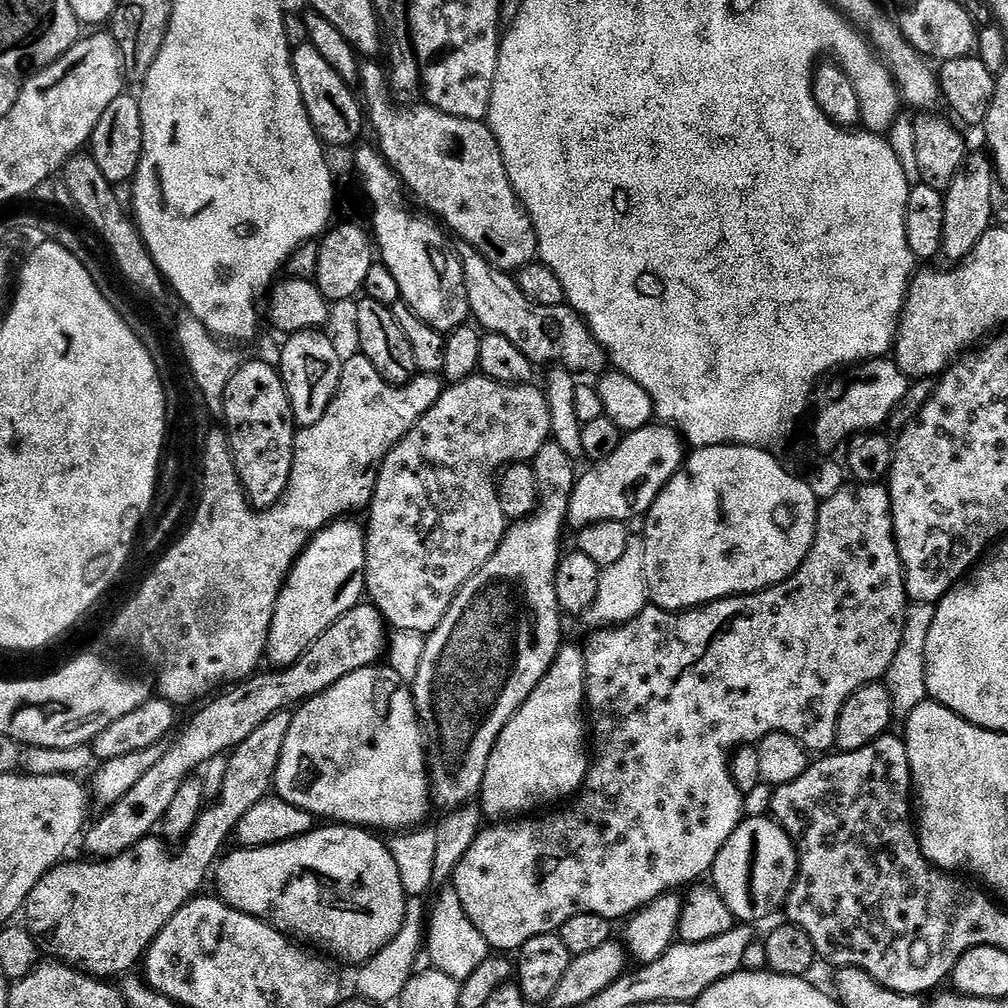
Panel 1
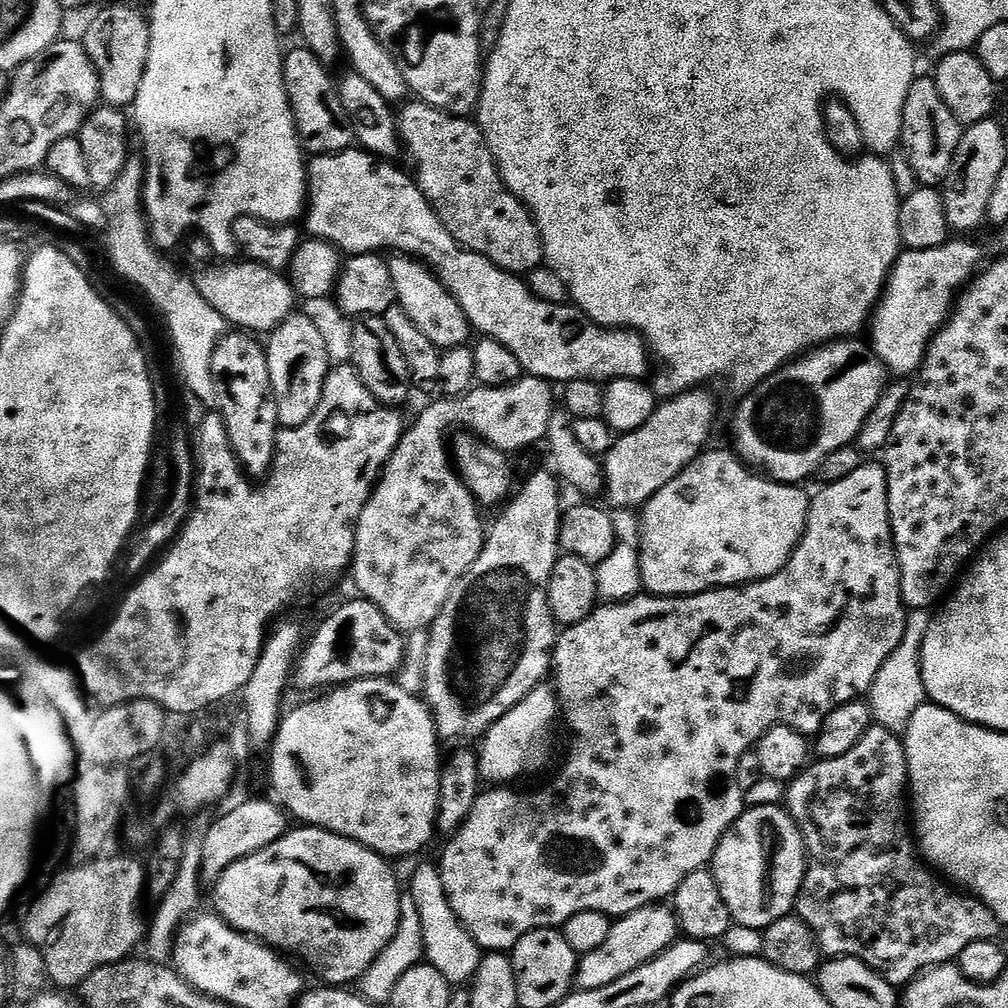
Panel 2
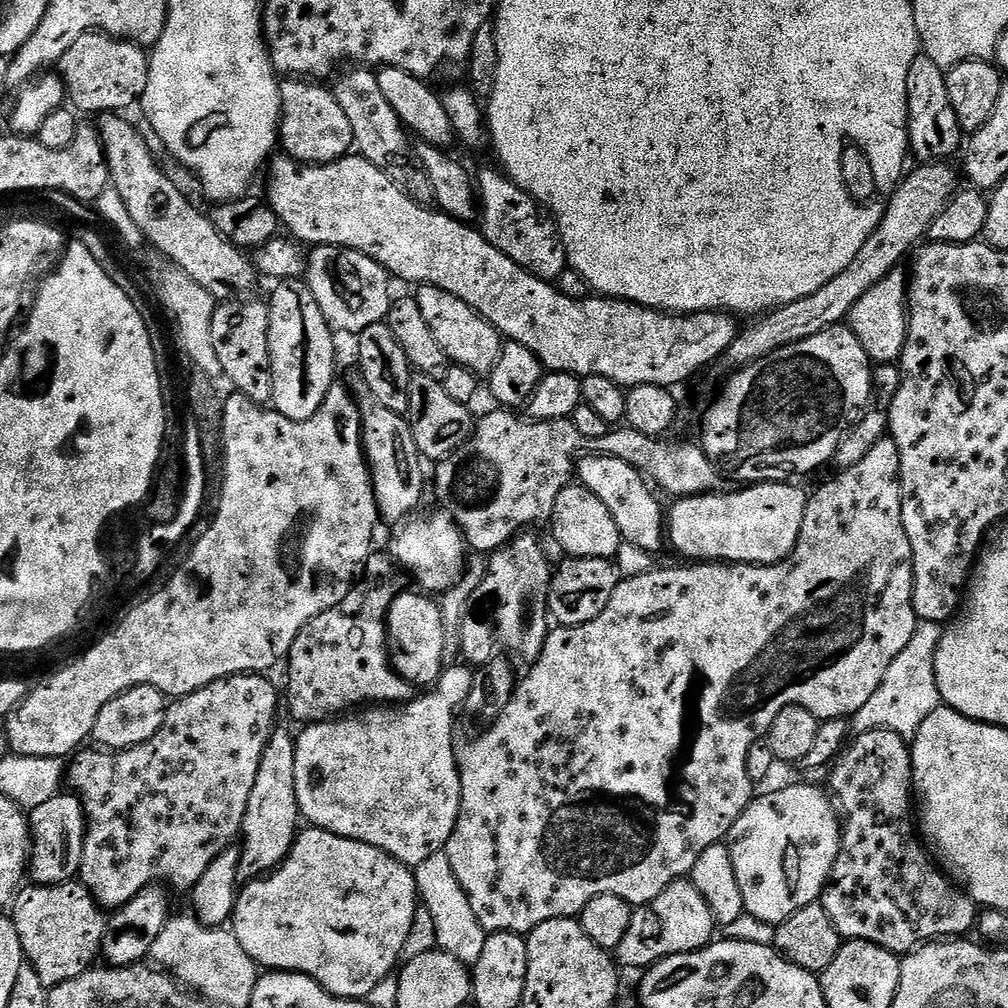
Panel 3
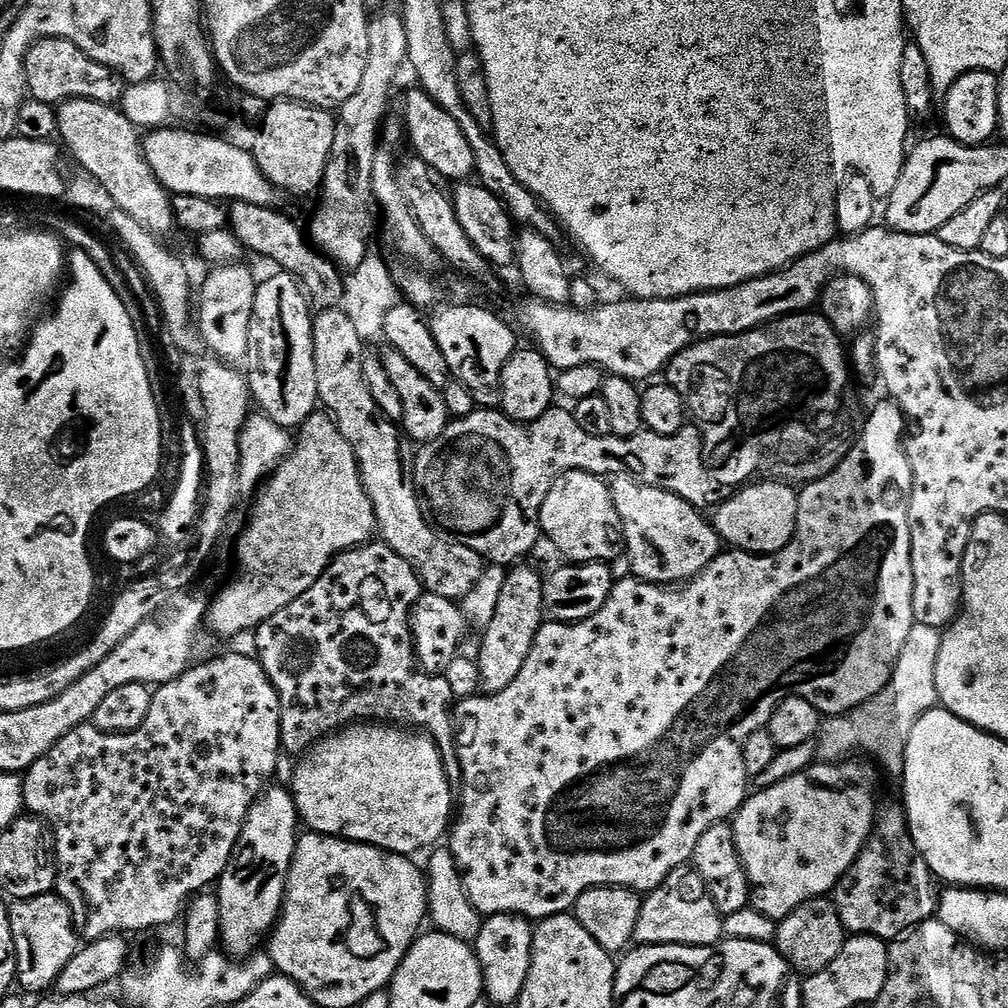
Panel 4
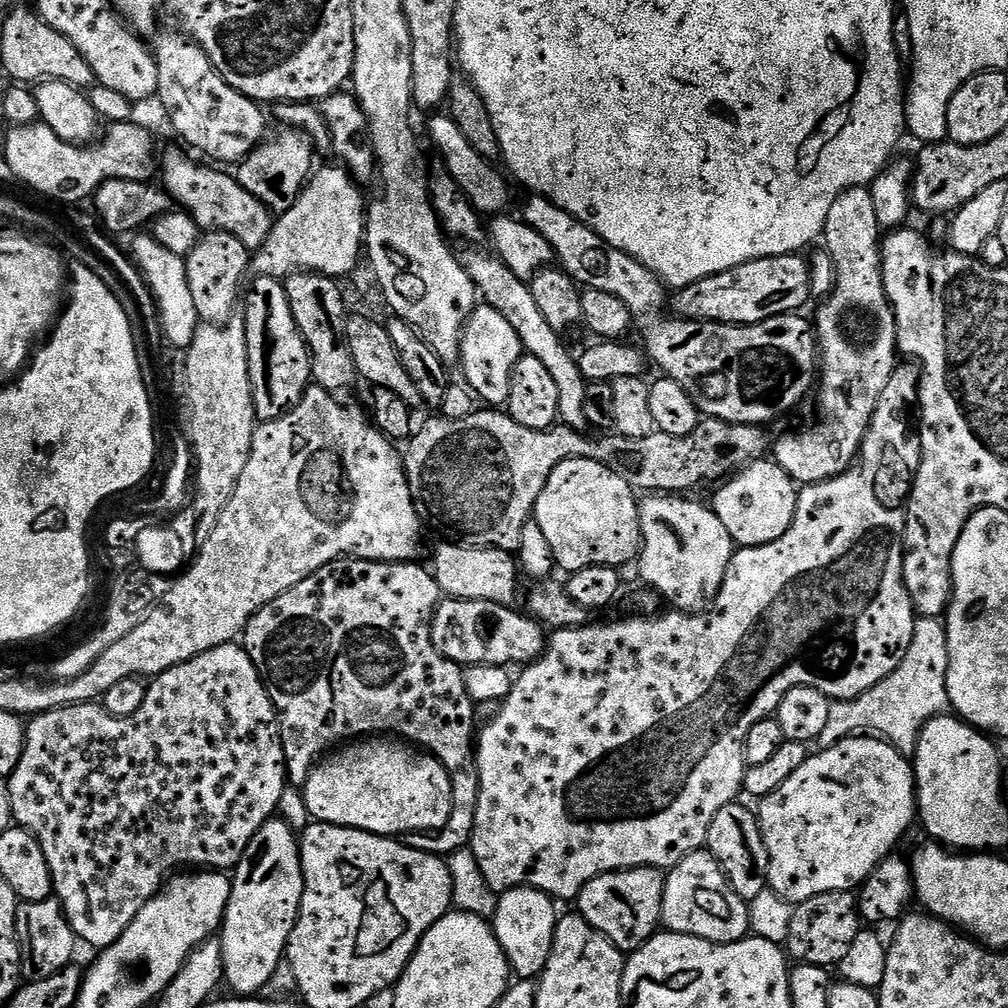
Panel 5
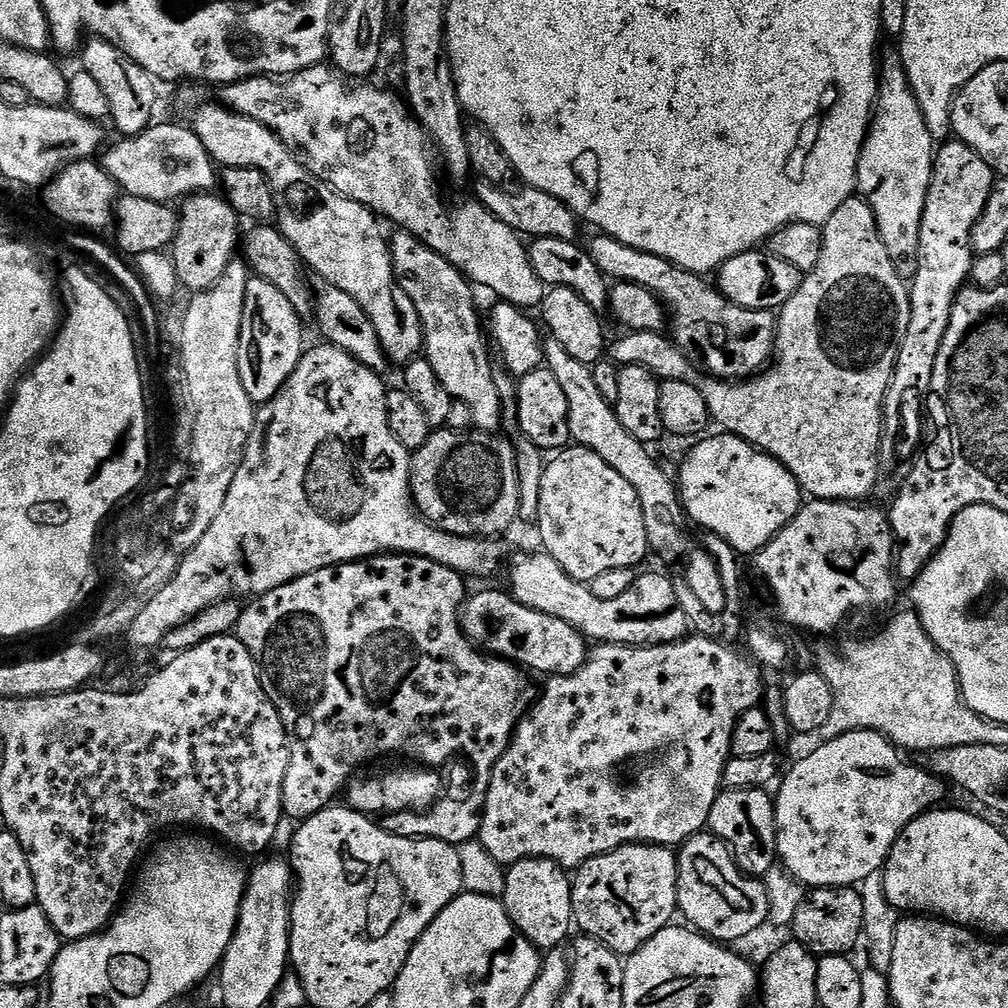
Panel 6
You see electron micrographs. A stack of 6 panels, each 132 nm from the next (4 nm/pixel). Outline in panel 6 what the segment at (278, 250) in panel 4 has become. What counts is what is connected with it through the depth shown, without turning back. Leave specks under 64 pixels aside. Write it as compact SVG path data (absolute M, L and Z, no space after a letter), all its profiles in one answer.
M159 124L149 126L137 136L117 139L117 144L103 153L102 167L121 193L167 204L191 195L213 191L218 172L212 157L187 125Z

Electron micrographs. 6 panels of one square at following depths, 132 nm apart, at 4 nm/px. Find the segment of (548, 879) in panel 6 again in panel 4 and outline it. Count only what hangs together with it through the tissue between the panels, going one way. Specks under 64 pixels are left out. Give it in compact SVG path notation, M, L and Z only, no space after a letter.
M498 914L487 917L483 921L480 933L474 939L480 966L484 969L484 986L486 996L496 1004L515 1005L526 986L526 978L530 974L532 953L534 951L533 921L522 916Z

